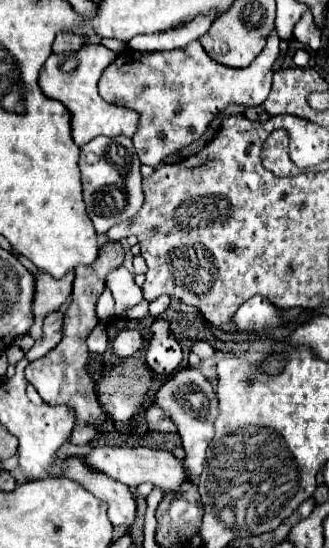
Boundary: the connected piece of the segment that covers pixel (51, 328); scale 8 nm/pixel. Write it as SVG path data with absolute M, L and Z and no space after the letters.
M55 311L55 313L49 313L45 317L45 323L43 323L43 335L35 341L35 345L25 353L25 357L29 361L35 361L43 355L47 355L51 349L57 347L57 343L61 341L61 335L63 335L63 319L65 319L65 313L61 311Z

